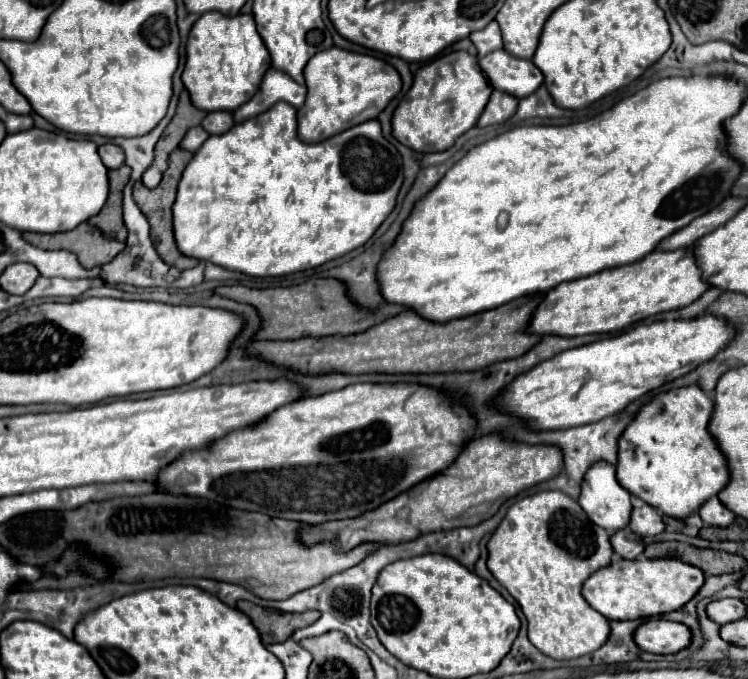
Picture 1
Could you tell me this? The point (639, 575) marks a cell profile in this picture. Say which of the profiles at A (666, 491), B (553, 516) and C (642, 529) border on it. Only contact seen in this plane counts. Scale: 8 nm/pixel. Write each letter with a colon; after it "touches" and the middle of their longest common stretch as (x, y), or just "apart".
A: apart
B: touches (585, 598)
C: apart

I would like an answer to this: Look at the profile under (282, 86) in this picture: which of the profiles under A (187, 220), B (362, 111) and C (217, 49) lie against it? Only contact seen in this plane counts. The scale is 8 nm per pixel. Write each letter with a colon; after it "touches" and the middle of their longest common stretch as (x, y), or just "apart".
A: touches (268, 109)
B: touches (306, 96)
C: touches (254, 93)

